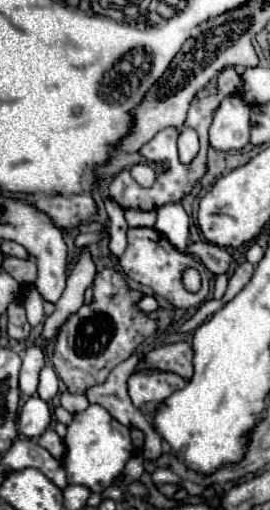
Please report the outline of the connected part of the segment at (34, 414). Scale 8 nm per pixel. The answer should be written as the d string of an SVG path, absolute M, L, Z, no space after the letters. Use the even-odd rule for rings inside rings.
M32 396L20 410L18 416L18 430L20 434L24 434L26 438L38 438L50 424L52 416L50 416L50 408L44 400Z

